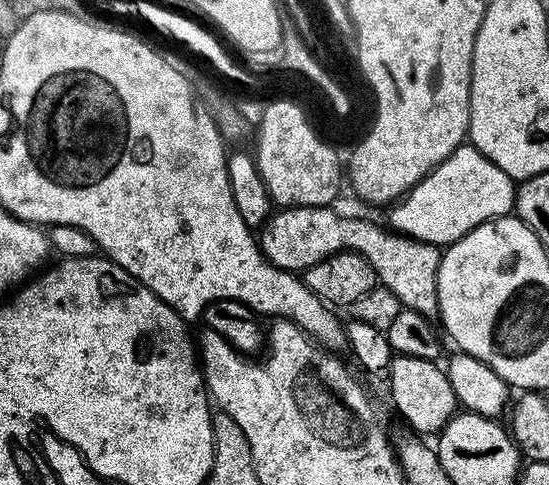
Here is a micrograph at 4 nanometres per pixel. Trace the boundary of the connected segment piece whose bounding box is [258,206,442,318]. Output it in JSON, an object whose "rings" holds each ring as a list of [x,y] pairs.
{"rings":[[[331,206],[284,208],[273,211],[264,221],[258,232],[258,243],[264,257],[274,267],[297,274],[302,274],[310,266],[318,266],[318,262],[339,252],[362,254],[366,262],[374,266],[377,281],[391,290],[401,306],[418,310],[418,314],[429,318],[435,317],[440,311],[436,287],[441,249],[437,245],[402,236],[393,232],[391,227],[375,224],[373,220],[339,217]]]}

